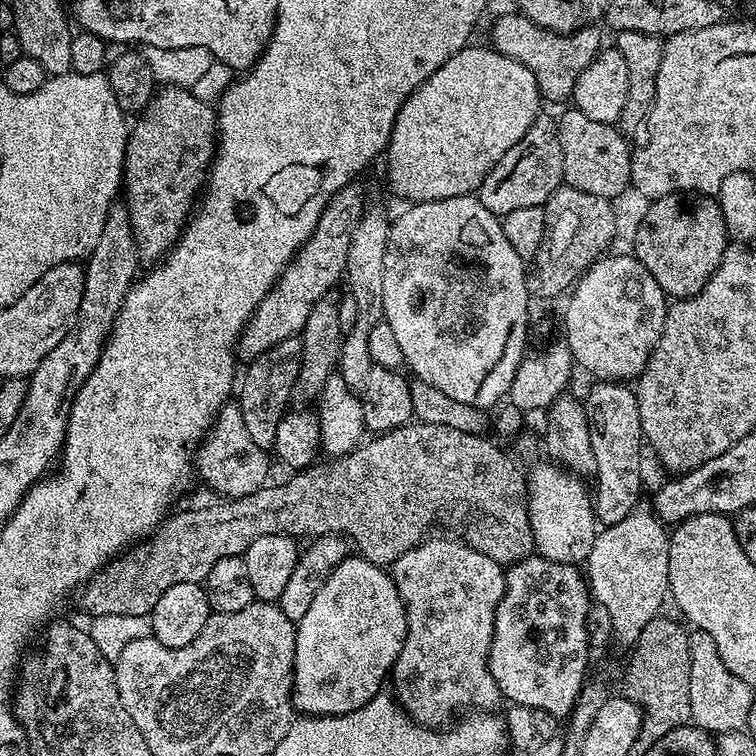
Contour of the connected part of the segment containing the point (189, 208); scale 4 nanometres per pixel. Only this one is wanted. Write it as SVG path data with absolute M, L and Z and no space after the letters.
M164 86L152 97L143 112L135 117L128 134L122 177L122 200L128 209L137 253L163 257L184 233L193 215L194 205L210 175L213 159L218 151L218 112L195 91Z

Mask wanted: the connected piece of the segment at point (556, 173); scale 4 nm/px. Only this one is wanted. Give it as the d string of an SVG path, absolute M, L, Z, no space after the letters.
M541 114L536 121L522 134L522 138L506 154L502 162L490 170L478 190L478 199L486 210L502 218L510 210L519 210L525 206L544 206L548 199L561 187L564 178L564 151L560 141L560 126L555 115Z

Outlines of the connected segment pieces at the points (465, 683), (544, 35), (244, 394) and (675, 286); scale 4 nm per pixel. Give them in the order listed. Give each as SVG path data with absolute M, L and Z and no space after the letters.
M435 536L425 538L418 546L406 550L406 554L390 565L391 578L398 586L398 594L406 606L408 623L406 642L391 670L390 684L396 687L394 696L400 707L416 723L440 730L451 725L458 714L465 710L492 710L497 707L496 703L501 703L502 697L494 682L494 674L490 674L488 655L494 634L494 614L504 593L505 569L494 562L494 558L486 558L486 554L459 539L443 540Z
M519 11L497 16L491 21L492 40L491 47L495 48L506 58L514 58L514 62L522 62L526 70L536 76L540 87L540 95L545 101L568 100L576 95L576 87L590 62L600 51L600 32L596 26L581 26L575 32L555 32L546 30L530 18L526 18Z
M291 336L278 342L278 346L270 346L270 350L266 350L247 365L248 373L244 376L244 385L241 388L239 385L238 388L238 403L242 418L246 421L246 431L259 448L272 448L274 434L278 434L278 422L289 411L301 354L302 342L299 336Z
M712 194L659 196L647 205L648 213L636 228L636 259L654 274L664 295L684 300L703 290L724 257L730 243L719 199Z

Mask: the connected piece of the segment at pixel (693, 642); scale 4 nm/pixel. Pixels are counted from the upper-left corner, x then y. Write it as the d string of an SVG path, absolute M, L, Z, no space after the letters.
M696 630L688 637L690 642L690 714L691 723L713 734L738 732L748 727L754 690L738 674L726 670L722 654L710 634Z

